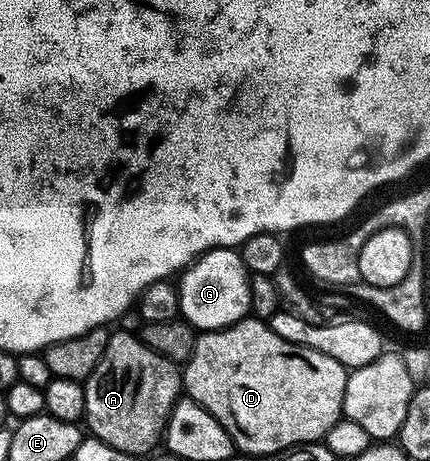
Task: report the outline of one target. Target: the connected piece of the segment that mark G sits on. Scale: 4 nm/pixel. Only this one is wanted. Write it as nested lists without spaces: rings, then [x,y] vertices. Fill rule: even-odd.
[[[233,248],[206,250],[180,275],[180,317],[194,331],[222,330],[241,321],[250,313],[251,288],[249,270],[243,264],[240,253]],[[182,277],[182,278],[181,278]]]

